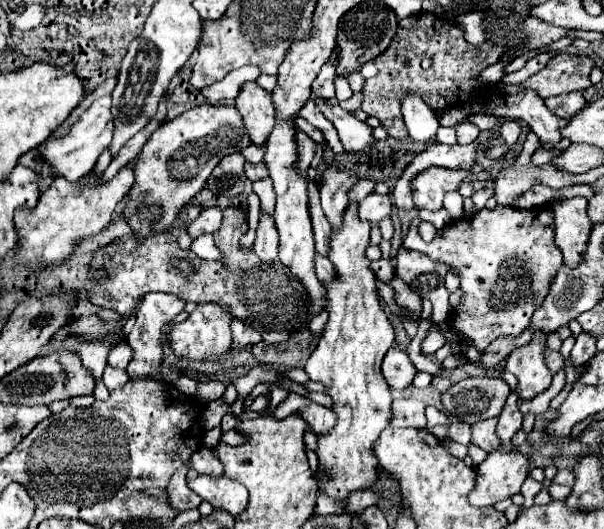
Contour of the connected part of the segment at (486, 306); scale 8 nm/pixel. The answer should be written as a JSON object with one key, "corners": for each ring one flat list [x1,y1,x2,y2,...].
{"corners":[[497,205,493,211,479,211,471,219,459,219,451,221,441,237,435,237,431,243,425,243,419,233,417,233,419,219,411,221,409,233,403,241,403,247,407,249,419,249,427,253,435,261,443,261,447,265,453,265,461,273,461,289,465,293,463,303,451,311,451,325,461,333,463,339,475,341,477,349,485,349,495,337,501,335,521,335,529,325,531,325,531,315,535,309,541,307,547,287,555,275,555,271,563,265,563,255,553,243,553,219,551,219,551,209,549,205,529,209,529,211,519,211,513,207]]}

